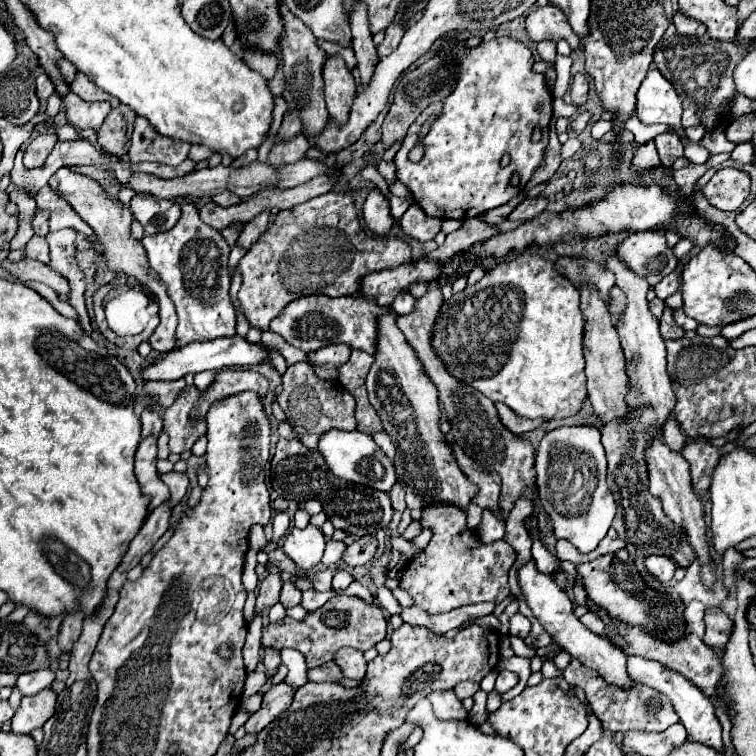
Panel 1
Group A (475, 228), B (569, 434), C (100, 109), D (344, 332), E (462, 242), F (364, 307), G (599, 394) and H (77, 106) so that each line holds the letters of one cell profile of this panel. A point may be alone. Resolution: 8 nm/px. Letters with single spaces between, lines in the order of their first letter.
A E
B
C H
D F
G

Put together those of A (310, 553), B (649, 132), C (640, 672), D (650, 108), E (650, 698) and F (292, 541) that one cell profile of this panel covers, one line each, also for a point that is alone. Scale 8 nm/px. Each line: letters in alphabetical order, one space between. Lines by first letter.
A F
B
C
D
E

